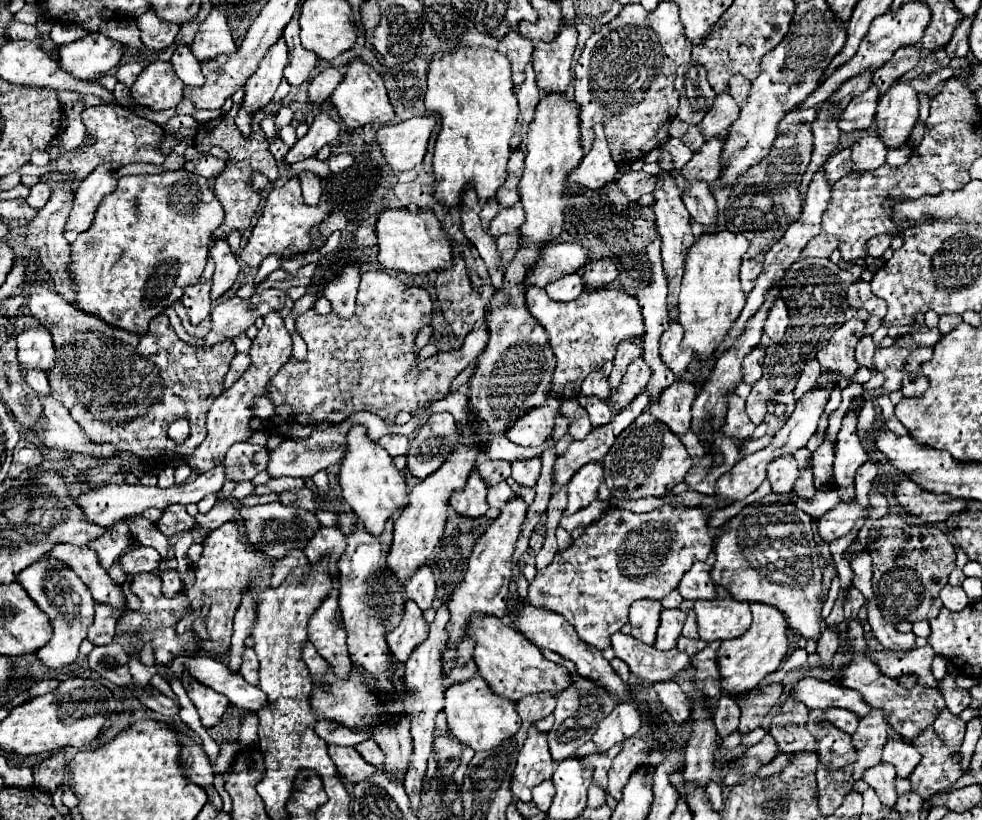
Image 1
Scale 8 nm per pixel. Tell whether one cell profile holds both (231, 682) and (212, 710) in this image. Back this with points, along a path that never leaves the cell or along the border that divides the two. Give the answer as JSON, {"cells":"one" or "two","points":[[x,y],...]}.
{"cells":"two","points":[[181,676],[183,672],[191,673],[192,677],[200,681],[200,683],[207,685],[210,689],[222,695],[226,695],[231,703],[231,707]]}

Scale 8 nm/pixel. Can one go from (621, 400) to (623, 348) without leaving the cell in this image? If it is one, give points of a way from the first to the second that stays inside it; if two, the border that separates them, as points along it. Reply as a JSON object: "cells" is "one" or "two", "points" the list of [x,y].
{"cells":"two","points":[[612,393],[622,383],[628,365],[634,359],[642,356]]}

